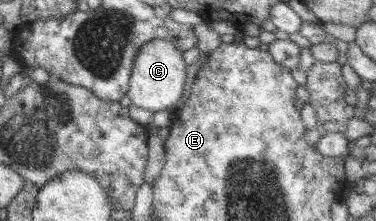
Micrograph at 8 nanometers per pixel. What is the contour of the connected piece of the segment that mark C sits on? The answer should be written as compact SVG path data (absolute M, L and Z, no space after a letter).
M164 38L164 40L150 40L138 48L133 59L126 91L128 100L136 108L150 110L153 113L158 110L170 111L172 106L177 106L184 88L186 65L181 51L173 47L174 38Z

